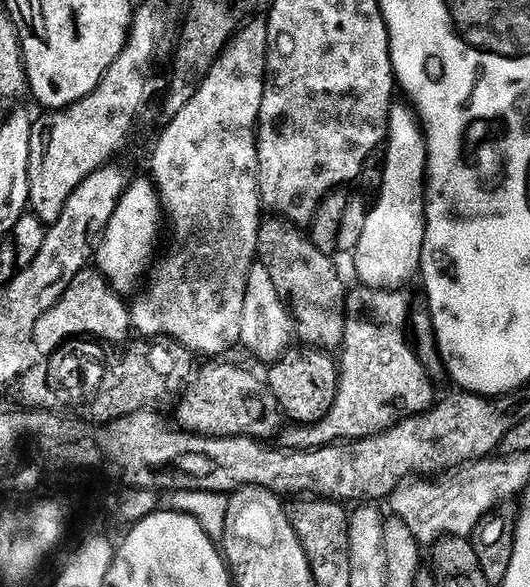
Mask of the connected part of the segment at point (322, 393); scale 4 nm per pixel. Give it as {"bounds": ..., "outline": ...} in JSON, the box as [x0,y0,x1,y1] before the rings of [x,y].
{"bounds":[268,346,340,424],"outline":[[[299,346],[299,351],[295,349],[287,350],[281,359],[277,360],[269,368],[270,379],[268,378],[269,394],[294,417],[299,424],[319,423],[326,414],[332,409],[332,405],[338,396],[338,384],[340,382],[340,367],[329,350],[319,349],[316,347]]]}

